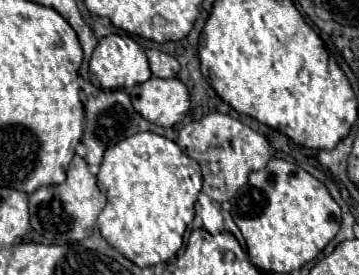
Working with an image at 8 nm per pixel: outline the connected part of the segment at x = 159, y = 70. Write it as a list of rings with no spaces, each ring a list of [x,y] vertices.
[[[148,49],[146,55],[148,55],[148,61],[150,61],[152,75],[162,77],[162,79],[168,79],[168,77],[176,77],[178,75],[180,63],[172,55],[162,53],[158,49]]]

